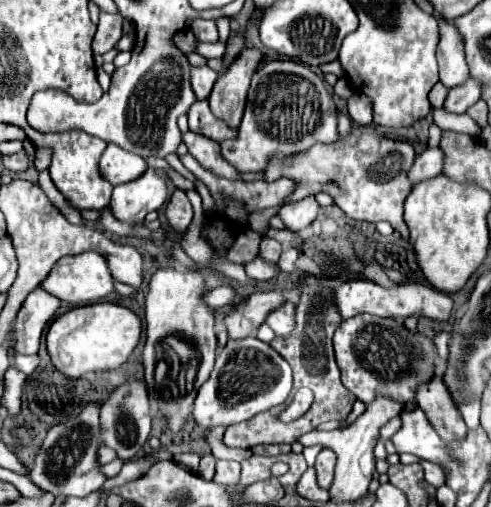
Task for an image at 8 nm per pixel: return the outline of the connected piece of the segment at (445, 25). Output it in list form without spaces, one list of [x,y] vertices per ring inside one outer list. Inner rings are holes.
[[[439,17],[439,33],[441,33],[441,41],[437,47],[439,81],[451,89],[469,77],[463,35],[459,33],[455,21],[445,21],[441,17]]]

